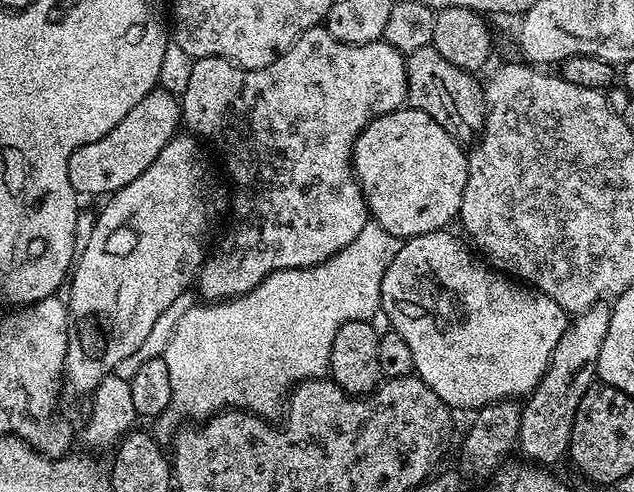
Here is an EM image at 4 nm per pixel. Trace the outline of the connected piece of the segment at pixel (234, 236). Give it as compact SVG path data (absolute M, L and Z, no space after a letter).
M316 27L305 31L301 39L297 39L297 43L293 43L293 47L285 51L285 55L269 63L269 67L242 69L240 65L235 65L220 57L194 58L189 71L189 87L185 87L185 91L181 94L181 121L196 138L204 142L212 141L219 149L227 145L227 150L223 153L223 161L227 164L227 173L231 176L232 183L235 184L235 194L231 197L231 226L228 227L223 242L216 249L214 246L213 252L199 268L197 290L199 289L200 295L203 296L200 298L207 303L228 301L230 297L239 297L243 293L253 291L253 287L257 287L257 283L261 283L273 271L313 267L337 255L337 251L349 247L349 243L353 243L353 239L357 239L357 235L361 235L361 231L369 223L367 200L363 197L359 180L355 177L351 163L351 152L355 149L355 140L359 138L361 131L369 123L373 123L373 119L391 113L395 109L404 108L406 100L407 62L404 54L385 40L360 45L341 43L333 39L333 35L329 35L326 27Z

